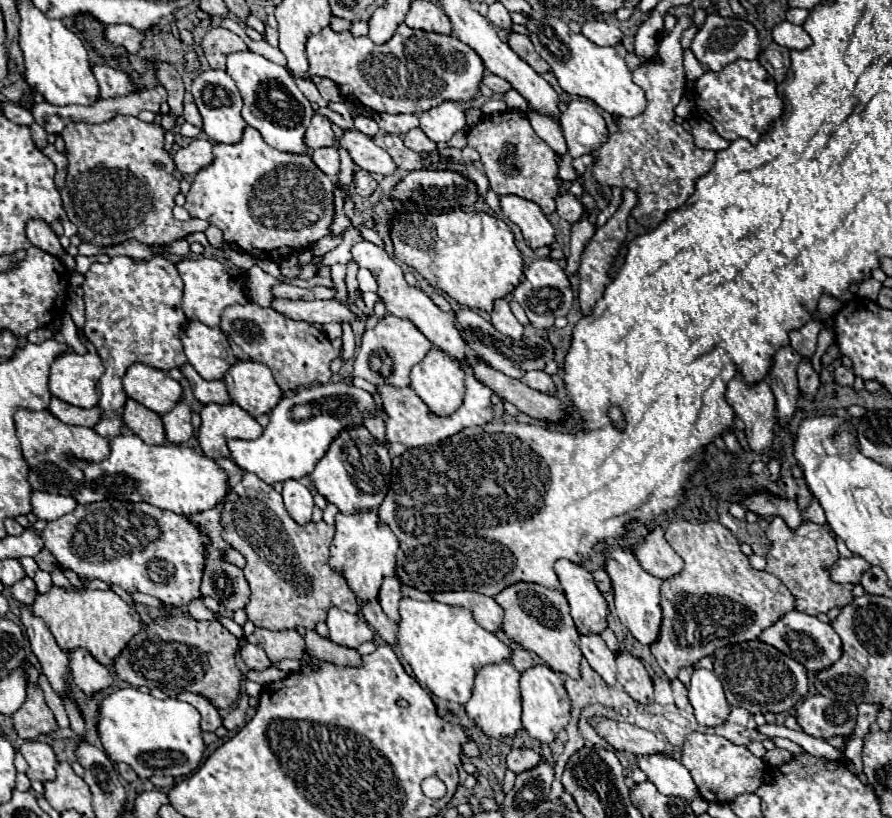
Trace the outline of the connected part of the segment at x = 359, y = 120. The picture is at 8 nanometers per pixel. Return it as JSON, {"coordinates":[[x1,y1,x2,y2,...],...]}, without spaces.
{"coordinates":[[356,116,354,118,354,128,360,130,362,134,366,134,366,136,376,136,378,130,380,130,378,124,370,116]]}

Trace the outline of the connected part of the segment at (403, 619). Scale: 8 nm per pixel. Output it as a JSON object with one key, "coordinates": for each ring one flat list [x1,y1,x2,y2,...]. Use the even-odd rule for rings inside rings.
{"coordinates":[[400,600,398,646,422,686,438,698,458,704,466,704,470,700,474,672,480,666,510,658,510,648,492,632,478,626,466,608,446,606,436,600]]}

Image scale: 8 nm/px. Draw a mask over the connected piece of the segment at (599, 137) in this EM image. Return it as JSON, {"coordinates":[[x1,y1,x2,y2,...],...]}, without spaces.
{"coordinates":[[592,100,570,102,560,116,560,126,568,144,568,154,574,158,596,152,608,140,606,122]]}

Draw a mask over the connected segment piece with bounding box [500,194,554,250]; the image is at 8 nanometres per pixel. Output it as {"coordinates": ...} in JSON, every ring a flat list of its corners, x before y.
{"coordinates":[[506,194,500,196,500,206,506,218,520,226,522,236,532,250,540,246,550,246,554,242,554,228,536,202,530,202,514,194]]}

